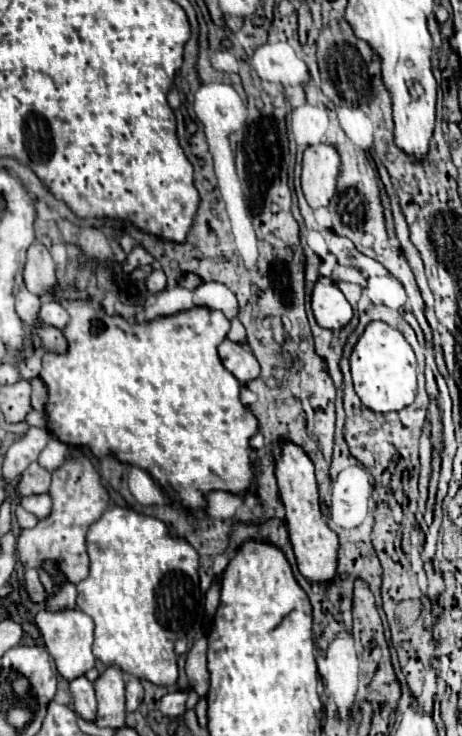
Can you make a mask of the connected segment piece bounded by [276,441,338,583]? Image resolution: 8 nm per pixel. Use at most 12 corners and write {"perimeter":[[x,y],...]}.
{"perimeter":[[282,441],[280,499],[300,573],[336,575],[338,537],[322,521],[314,463]]}

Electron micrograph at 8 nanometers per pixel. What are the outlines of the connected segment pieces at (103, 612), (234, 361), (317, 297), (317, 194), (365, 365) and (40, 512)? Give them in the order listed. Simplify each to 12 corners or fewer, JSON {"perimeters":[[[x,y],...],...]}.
{"perimeters":[[[110,507],[78,609],[104,665],[174,685],[204,619],[198,553]],[[224,339],[218,347],[224,367],[246,385],[260,375],[244,345]],[[318,281],[312,313],[324,329],[338,331],[352,307],[332,281]],[[330,145],[302,159],[302,191],[312,209],[326,207],[340,159]],[[372,321],[350,355],[360,401],[378,413],[416,397],[404,335]],[[50,495],[22,497],[20,505],[38,519],[46,517]]]}

